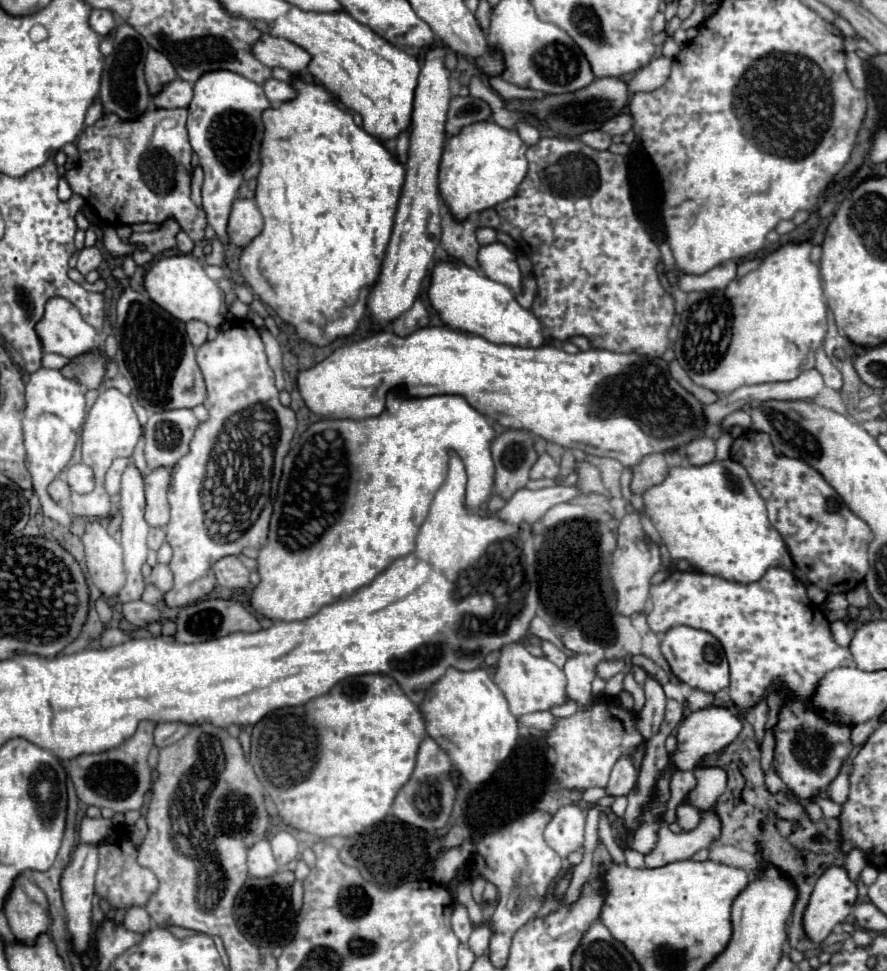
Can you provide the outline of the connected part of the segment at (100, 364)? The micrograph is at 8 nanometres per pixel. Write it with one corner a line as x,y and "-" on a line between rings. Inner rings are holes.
90,352
74,358
72,364
62,368
62,374
68,378
76,378
86,388
100,388
104,378
104,356
100,352

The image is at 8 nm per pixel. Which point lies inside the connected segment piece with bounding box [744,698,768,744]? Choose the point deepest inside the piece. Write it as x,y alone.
756,715

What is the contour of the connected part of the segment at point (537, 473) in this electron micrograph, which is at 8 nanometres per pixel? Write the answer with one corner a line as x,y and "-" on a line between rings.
540,454
538,462
532,466
530,478
556,478
560,474
558,462
550,454

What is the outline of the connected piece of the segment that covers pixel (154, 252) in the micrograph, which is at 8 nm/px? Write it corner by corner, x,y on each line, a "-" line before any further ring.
164,220
164,224
160,224
152,232
132,234
128,242
136,246
136,250
132,252
134,262
146,270
152,264
152,260
162,256
166,250
172,250
178,246
176,236
180,230
182,228
180,224
176,224
176,220

